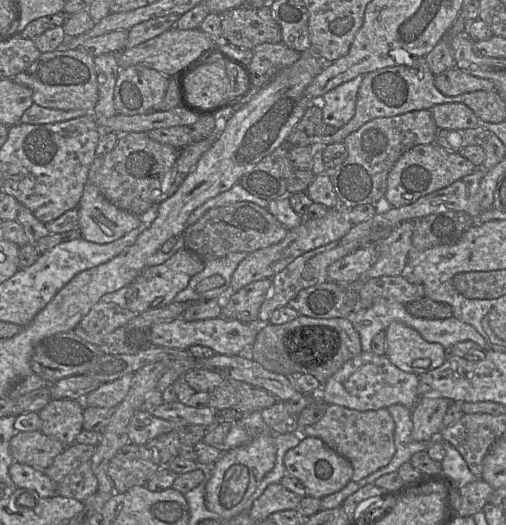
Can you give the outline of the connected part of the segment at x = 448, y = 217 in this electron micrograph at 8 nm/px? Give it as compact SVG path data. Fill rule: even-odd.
M443 211L415 221L410 260L424 251L441 245L452 245L475 225L475 219L462 211Z

